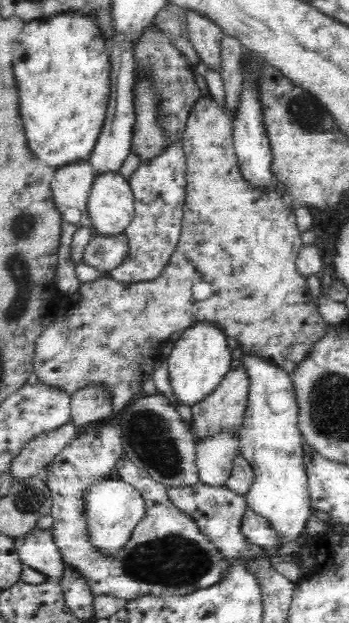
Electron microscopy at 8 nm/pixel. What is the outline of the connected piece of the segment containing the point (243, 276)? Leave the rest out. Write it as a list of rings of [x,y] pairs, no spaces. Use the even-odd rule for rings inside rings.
[[[201,95],[196,102],[194,109],[188,116],[185,129],[183,129],[182,149],[186,157],[186,195],[182,208],[182,230],[179,241],[176,245],[176,250],[172,253],[167,267],[155,279],[151,281],[143,281],[137,283],[121,283],[111,277],[97,278],[95,281],[82,283],[75,293],[59,296],[59,299],[54,303],[55,311],[51,317],[51,321],[47,327],[41,331],[35,341],[33,357],[33,369],[38,377],[39,384],[49,384],[51,387],[59,388],[67,394],[74,394],[83,386],[101,386],[107,390],[107,394],[111,396],[111,411],[115,417],[119,415],[129,404],[133,403],[137,398],[146,395],[143,392],[142,384],[147,379],[153,379],[153,365],[160,359],[158,351],[161,348],[163,341],[169,340],[173,333],[186,330],[191,325],[199,322],[214,323],[227,337],[237,339],[240,345],[240,355],[253,355],[259,358],[266,358],[271,364],[278,365],[289,373],[293,373],[299,363],[303,363],[311,353],[311,347],[315,345],[326,334],[326,329],[329,324],[322,318],[317,303],[311,300],[309,288],[307,287],[306,279],[299,274],[296,267],[296,259],[298,258],[299,250],[301,249],[301,232],[297,229],[296,216],[292,213],[291,207],[287,203],[283,203],[282,195],[274,188],[267,187],[267,190],[261,190],[259,187],[251,187],[250,183],[243,178],[237,163],[237,156],[234,149],[234,138],[232,134],[233,116],[220,105],[216,103],[213,97]],[[207,281],[211,285],[211,293],[205,300],[196,300],[193,298],[191,287],[195,283]]]

